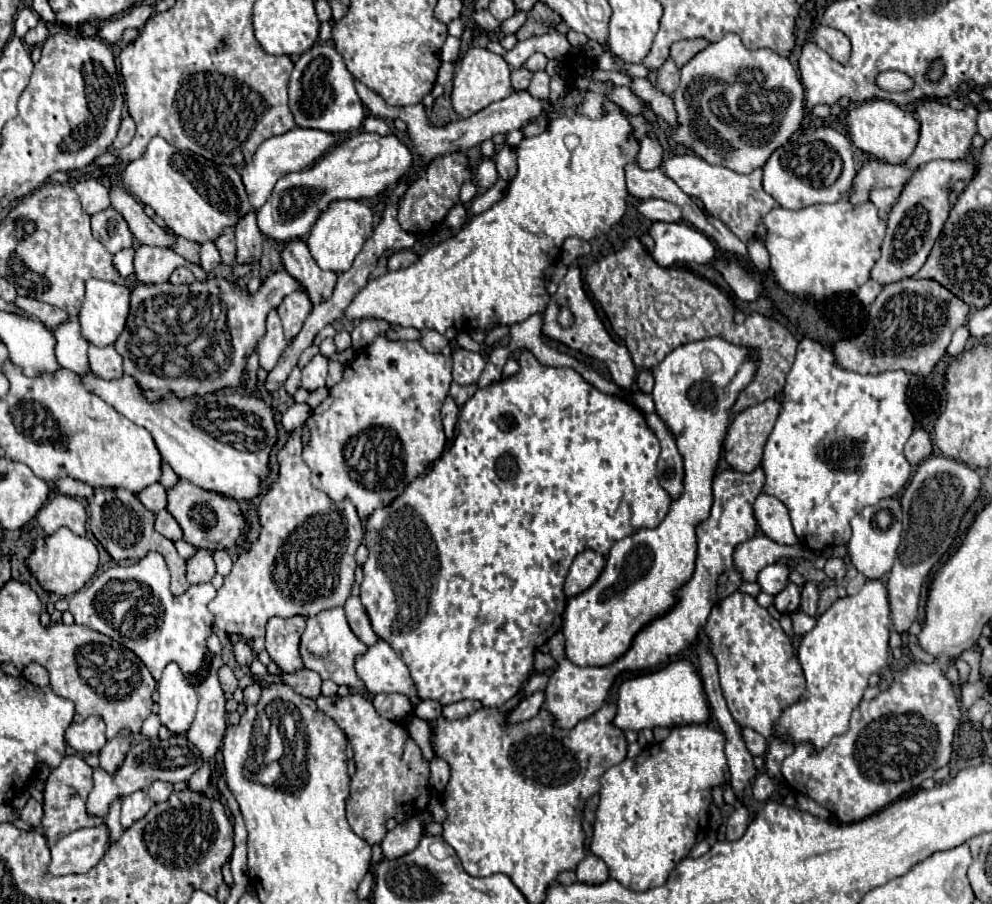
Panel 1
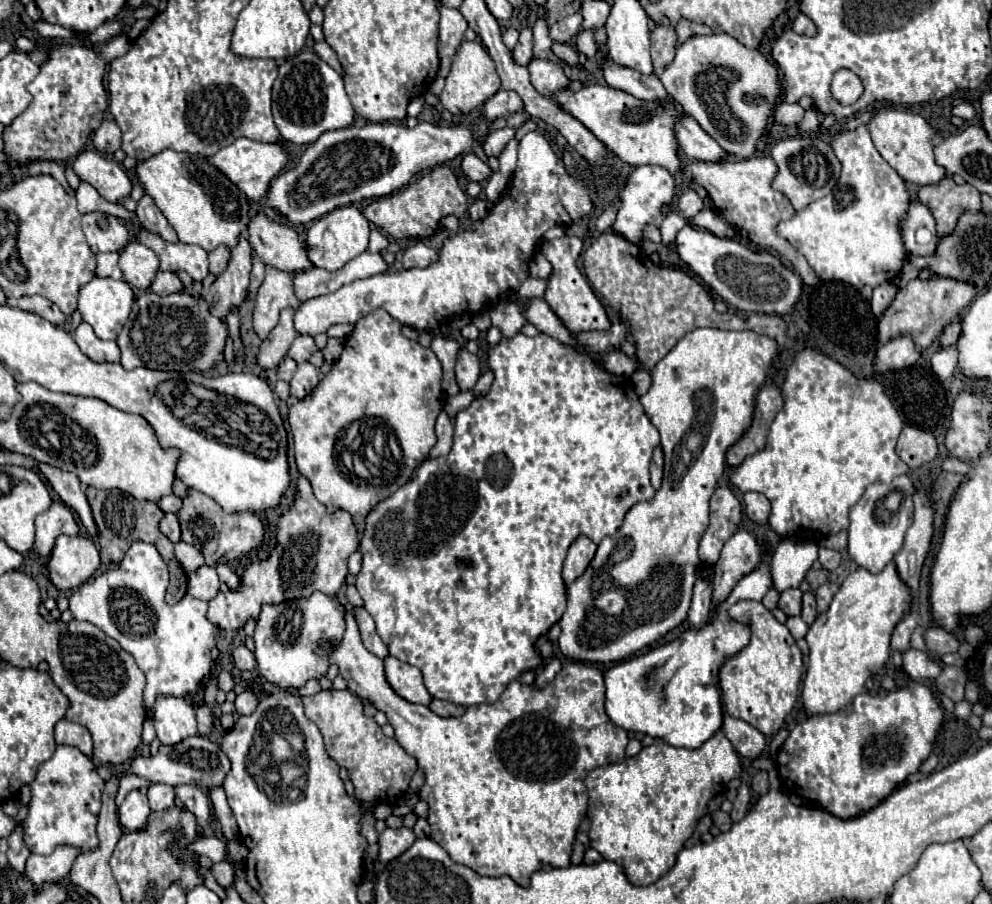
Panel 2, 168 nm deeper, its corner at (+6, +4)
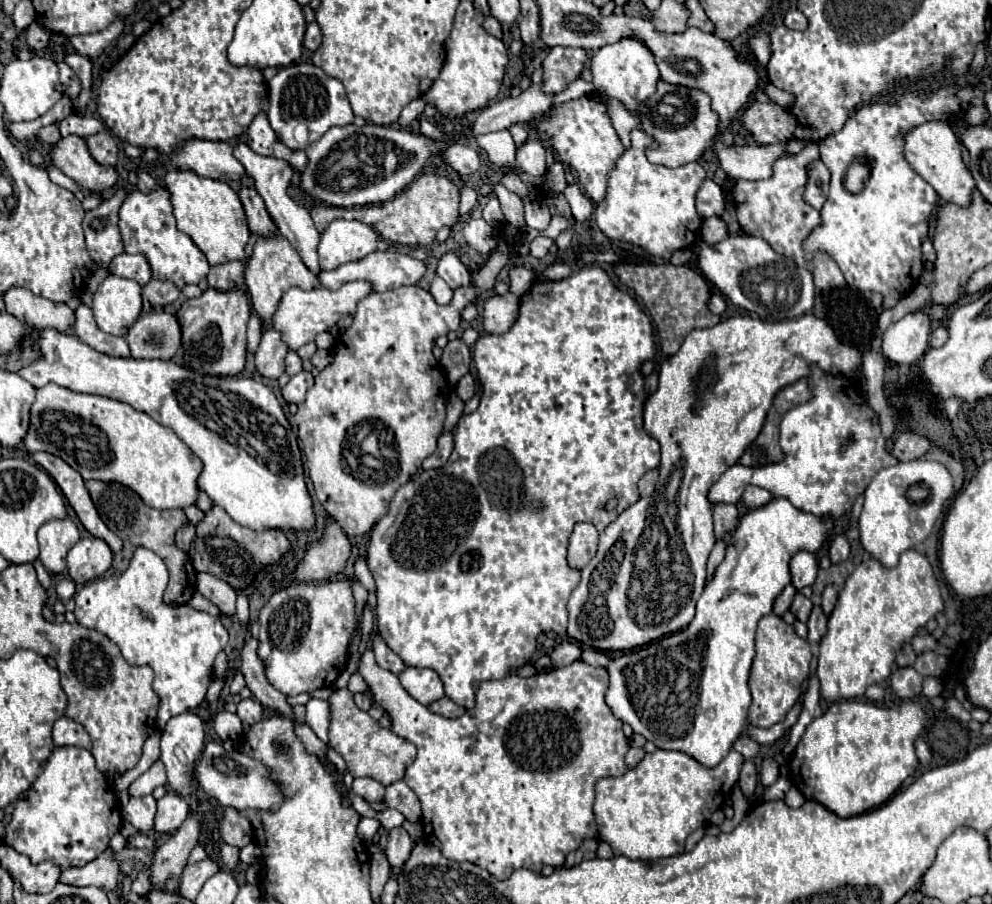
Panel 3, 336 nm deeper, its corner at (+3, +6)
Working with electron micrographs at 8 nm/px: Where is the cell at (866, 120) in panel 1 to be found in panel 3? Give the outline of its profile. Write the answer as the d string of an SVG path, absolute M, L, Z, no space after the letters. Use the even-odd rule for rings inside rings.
M927 121L907 131L903 137L905 145L905 161L911 165L915 173L919 173L943 201L951 201L957 205L967 205L971 199L971 191L975 189L975 181L961 159L961 145L945 121Z

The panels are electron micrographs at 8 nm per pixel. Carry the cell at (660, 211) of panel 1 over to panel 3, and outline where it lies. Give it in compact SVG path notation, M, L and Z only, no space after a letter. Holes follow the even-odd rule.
M705 179L703 185L699 187L699 193L695 195L695 205L697 205L697 213L703 219L721 215L725 209L725 199L723 199L721 187L715 185L711 179Z

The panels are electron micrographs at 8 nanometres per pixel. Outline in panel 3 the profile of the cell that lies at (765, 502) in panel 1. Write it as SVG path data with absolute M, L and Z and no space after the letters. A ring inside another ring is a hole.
M749 485L743 493L743 501L749 509L759 509L759 505L767 505L767 501L771 501L771 493L767 489Z

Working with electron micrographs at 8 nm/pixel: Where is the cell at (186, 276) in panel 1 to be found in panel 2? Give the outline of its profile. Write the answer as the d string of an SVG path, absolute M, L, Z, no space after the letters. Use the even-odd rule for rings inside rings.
M160 271L156 273L152 285L150 285L150 291L156 293L156 295L170 295L170 293L178 293L182 291L182 283L178 279L176 273L170 273L170 271Z

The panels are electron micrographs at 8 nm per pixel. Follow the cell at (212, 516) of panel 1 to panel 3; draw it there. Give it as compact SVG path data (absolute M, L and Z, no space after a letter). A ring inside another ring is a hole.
M213 505L209 511L205 511L203 521L195 525L195 531L197 537L191 541L189 549L189 557L193 559L195 569L217 575L219 579L227 581L235 591L245 589L259 569L277 561L285 551L289 551L289 541L283 535L283 531L279 529L255 531L249 527L241 527L219 505Z

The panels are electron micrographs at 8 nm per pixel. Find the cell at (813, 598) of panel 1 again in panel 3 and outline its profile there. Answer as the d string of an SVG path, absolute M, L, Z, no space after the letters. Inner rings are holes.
M819 605L813 607L811 617L809 617L809 621L807 621L807 627L809 627L809 637L807 637L807 641L809 641L811 645L817 645L817 643L821 641L821 637L825 635L825 631L827 631L827 617L825 617L825 613L821 611Z

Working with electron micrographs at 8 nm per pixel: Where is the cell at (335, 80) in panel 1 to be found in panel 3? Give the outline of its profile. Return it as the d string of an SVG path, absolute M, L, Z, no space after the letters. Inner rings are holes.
M293 63L289 67L281 67L269 81L269 103L269 123L289 149L307 149L329 127L349 125L355 117L343 83L337 77L327 77L327 73L313 63ZM301 129L305 135L299 133Z

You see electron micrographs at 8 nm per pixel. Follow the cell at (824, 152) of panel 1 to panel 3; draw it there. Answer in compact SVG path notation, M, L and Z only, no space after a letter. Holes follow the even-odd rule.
M821 159L811 161L809 165L809 175L807 175L807 185L805 185L805 193L803 199L815 207L821 209L827 195L829 195L829 181L831 181L831 173L825 167L825 163Z

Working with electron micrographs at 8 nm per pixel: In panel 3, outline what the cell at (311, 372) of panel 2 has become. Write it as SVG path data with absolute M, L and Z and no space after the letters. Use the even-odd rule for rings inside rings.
M301 371L301 373L293 375L291 381L281 389L283 399L287 403L299 405L305 401L305 393L307 393L307 389L311 389L311 385L313 385L313 375L309 371Z

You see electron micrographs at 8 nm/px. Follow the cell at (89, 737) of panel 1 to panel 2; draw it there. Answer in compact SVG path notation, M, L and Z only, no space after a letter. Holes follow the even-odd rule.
M62 719L56 723L54 735L56 735L58 745L72 745L72 747L78 747L84 755L88 755L88 757L92 755L92 737L90 737L88 729L82 727L80 723Z

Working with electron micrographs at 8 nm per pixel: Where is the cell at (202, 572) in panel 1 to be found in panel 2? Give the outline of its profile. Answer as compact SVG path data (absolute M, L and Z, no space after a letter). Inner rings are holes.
M204 565L188 575L188 593L192 597L210 601L218 595L218 591L220 591L220 579L218 579L218 573L214 567Z

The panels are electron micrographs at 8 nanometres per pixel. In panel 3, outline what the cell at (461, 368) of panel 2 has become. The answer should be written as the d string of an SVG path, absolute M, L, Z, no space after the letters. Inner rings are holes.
M471 373L463 375L461 381L457 383L457 395L463 399L463 401L469 401L475 393L475 377Z

